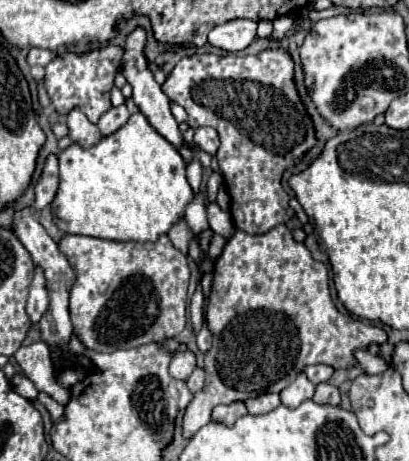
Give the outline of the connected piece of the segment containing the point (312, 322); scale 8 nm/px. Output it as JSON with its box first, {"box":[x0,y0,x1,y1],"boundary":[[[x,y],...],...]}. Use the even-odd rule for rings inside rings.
{"box":[183,224,387,438],"boundary":[[[279,224],[275,228],[271,228],[265,234],[247,234],[243,230],[237,230],[233,238],[227,240],[221,256],[215,260],[215,268],[213,268],[213,288],[211,288],[211,296],[209,296],[209,308],[207,308],[207,322],[209,322],[209,330],[213,334],[213,346],[211,350],[205,354],[205,372],[207,372],[207,380],[203,390],[199,390],[191,404],[185,410],[183,416],[183,438],[191,438],[201,426],[205,426],[211,420],[211,410],[217,404],[229,404],[235,400],[247,400],[265,392],[281,392],[285,386],[289,386],[297,374],[301,374],[301,370],[309,364],[329,364],[335,370],[349,370],[351,366],[357,364],[355,360],[355,350],[367,350],[371,344],[385,344],[387,342],[387,332],[381,326],[371,326],[371,324],[363,324],[357,318],[351,318],[347,314],[341,314],[335,304],[331,302],[331,294],[329,294],[329,276],[327,276],[327,268],[323,262],[313,260],[311,252],[305,248],[305,244],[299,244],[291,238],[291,230],[285,224]]]}

